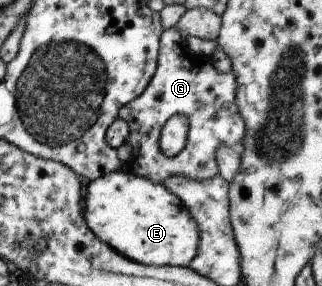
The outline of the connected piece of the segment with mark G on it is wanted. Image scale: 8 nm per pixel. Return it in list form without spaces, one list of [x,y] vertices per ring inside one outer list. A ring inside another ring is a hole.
[[[176,27],[164,30],[159,39],[159,54],[157,68],[146,86],[146,89],[136,99],[120,109],[119,118],[124,120],[130,128],[128,142],[132,145],[131,156],[128,159],[130,171],[140,177],[162,183],[170,176],[184,176],[195,180],[205,180],[218,174],[216,153],[220,144],[239,147],[245,136],[245,123],[235,105],[236,80],[232,70],[218,71],[203,54],[196,54],[189,50],[185,43],[186,37],[180,34]],[[176,114],[187,117],[189,130],[184,149],[174,157],[166,157],[161,150],[161,129],[164,124]]]

